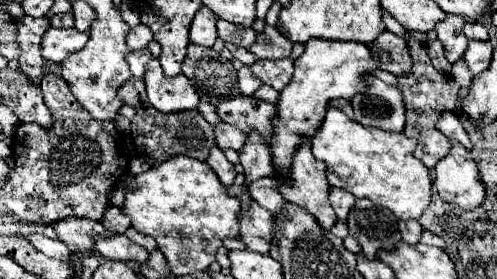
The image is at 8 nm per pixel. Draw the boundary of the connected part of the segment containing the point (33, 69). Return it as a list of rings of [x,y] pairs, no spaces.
[[[23,16],[17,20],[17,42],[21,48],[19,64],[21,64],[21,72],[31,80],[33,86],[39,86],[41,78],[49,72],[61,74],[59,62],[45,60],[41,56],[41,40],[49,28],[51,28],[49,18]]]

